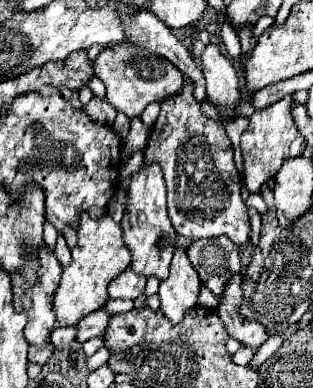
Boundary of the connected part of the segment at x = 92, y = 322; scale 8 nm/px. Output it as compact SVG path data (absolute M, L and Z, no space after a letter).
M96 310L92 314L88 314L86 318L82 318L82 322L78 322L78 334L76 334L76 340L80 342L86 342L94 336L102 336L108 328L108 322L110 322L110 314L106 310Z

